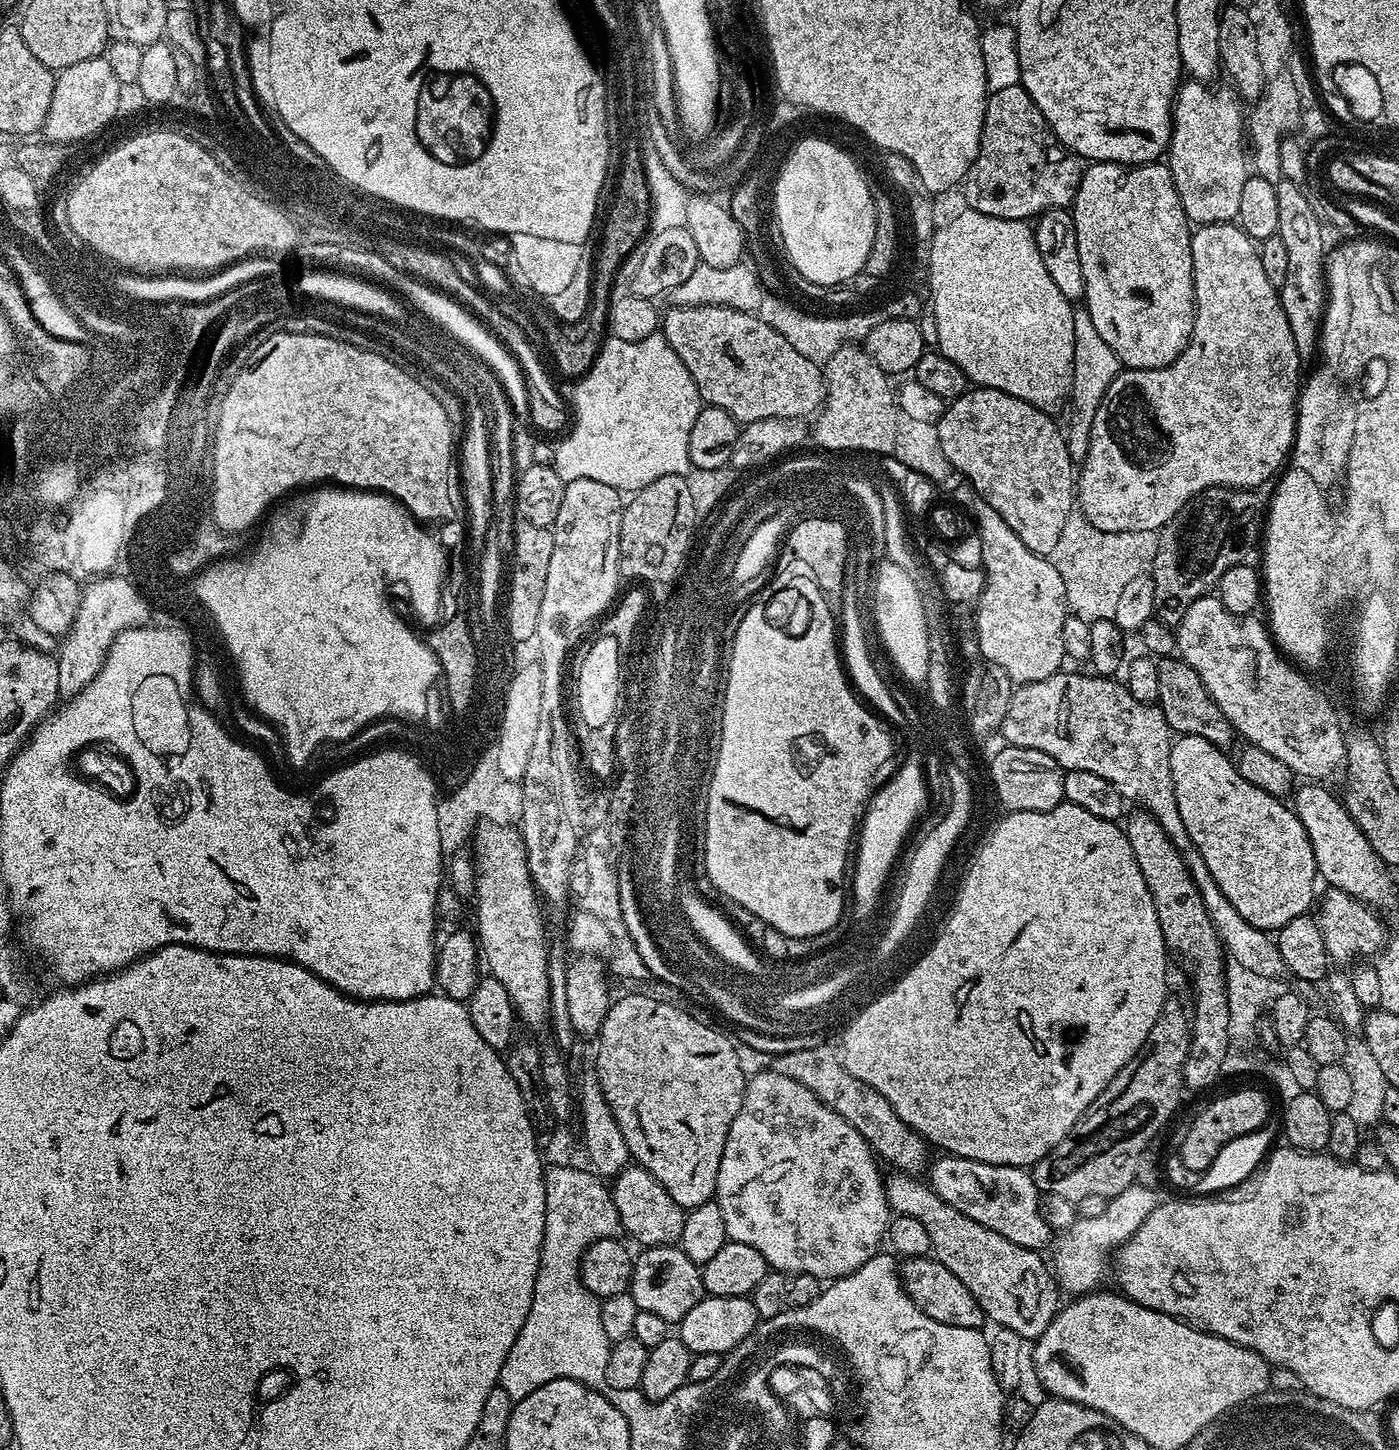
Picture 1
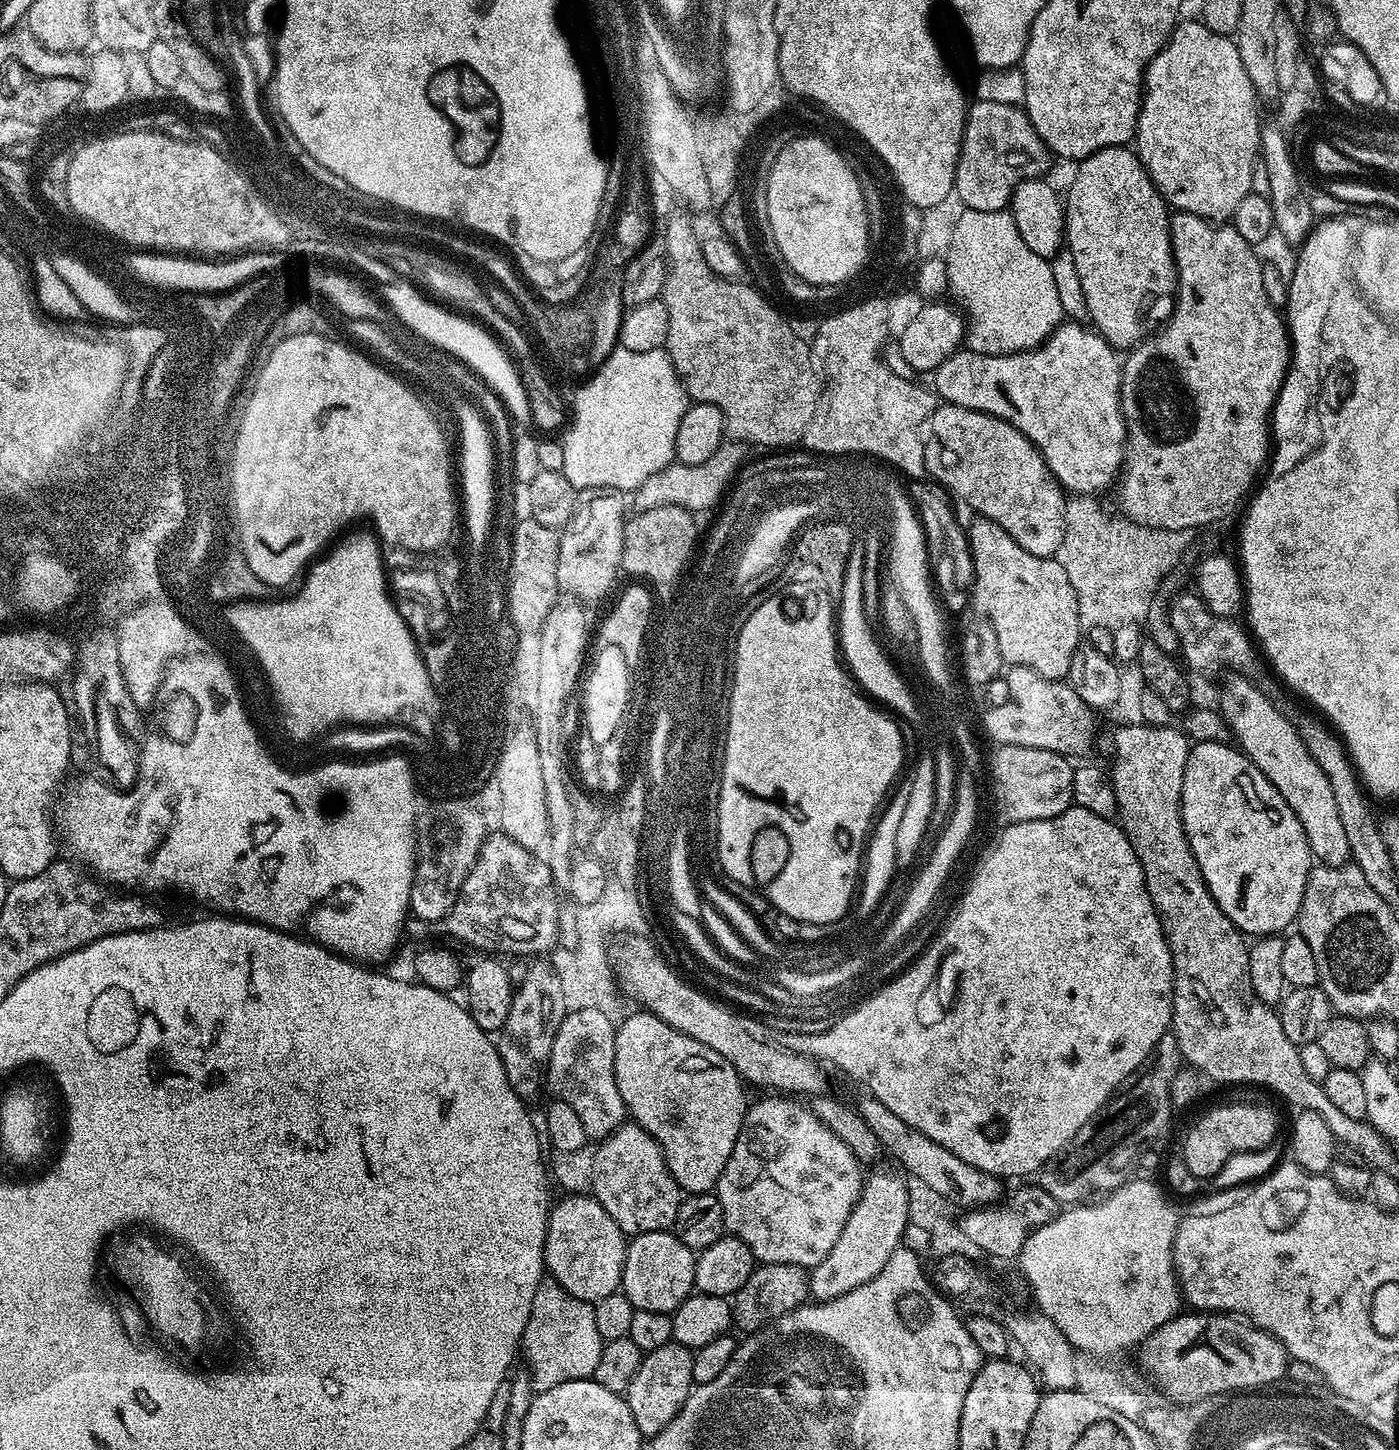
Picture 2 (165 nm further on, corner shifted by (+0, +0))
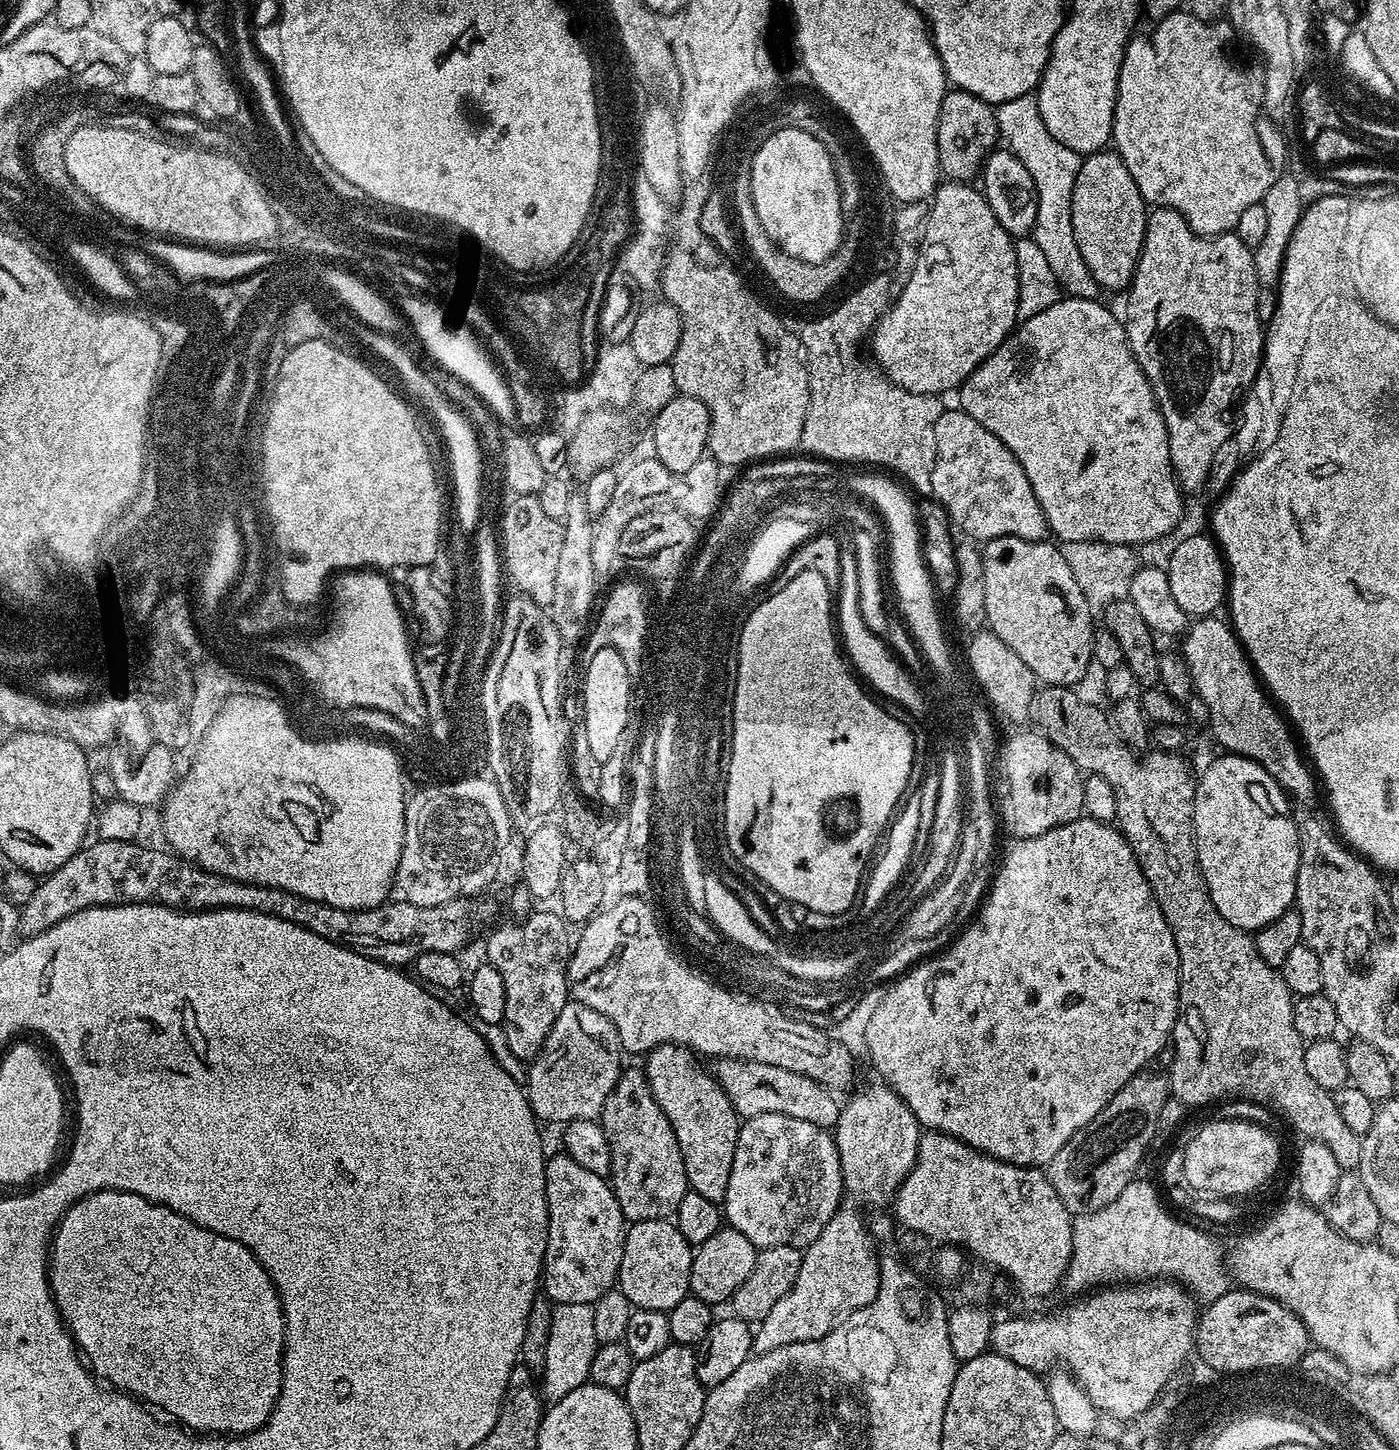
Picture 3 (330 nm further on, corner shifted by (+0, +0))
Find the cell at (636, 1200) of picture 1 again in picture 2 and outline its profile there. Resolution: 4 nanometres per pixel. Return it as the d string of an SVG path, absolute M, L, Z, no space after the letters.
M635 1122L621 1124L618 1130L599 1141L593 1151L590 1192L628 1238L669 1231L678 1218L682 1199L680 1183L670 1174L658 1142Z

